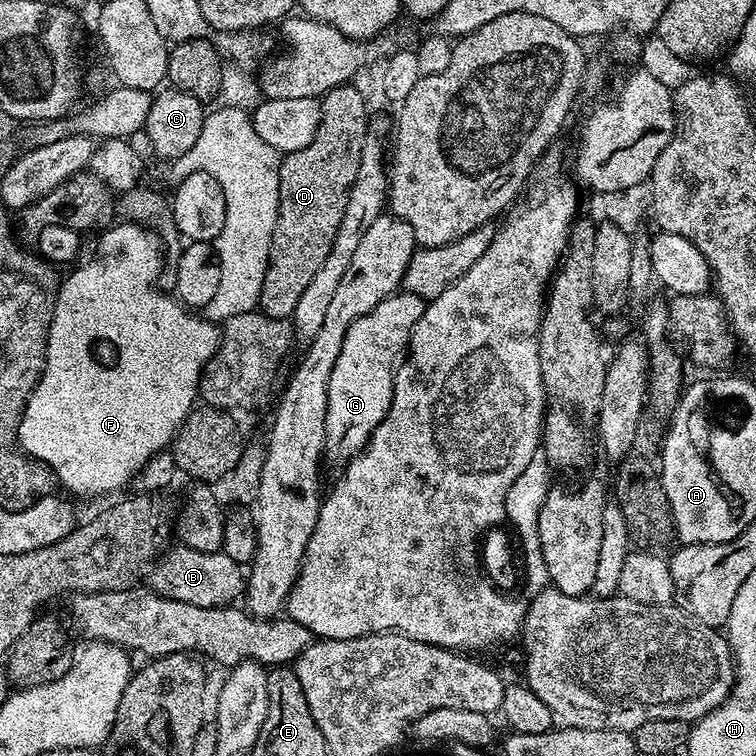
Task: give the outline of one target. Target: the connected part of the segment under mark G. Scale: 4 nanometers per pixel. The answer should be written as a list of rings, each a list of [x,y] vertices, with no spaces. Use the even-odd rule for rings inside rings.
[[[397,291],[346,330],[342,352],[330,374],[326,410],[327,443],[336,444],[344,458],[358,456],[364,451],[373,430],[390,410],[392,378],[398,361],[405,355],[414,326],[418,318],[422,318],[425,303],[416,294]]]

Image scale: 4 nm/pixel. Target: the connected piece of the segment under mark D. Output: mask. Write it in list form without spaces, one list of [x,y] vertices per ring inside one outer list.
[[[355,83],[339,84],[332,88],[320,100],[321,121],[310,146],[302,150],[294,150],[280,161],[280,201],[278,202],[278,222],[274,226],[274,234],[270,242],[268,269],[262,282],[259,311],[275,320],[288,320],[294,314],[294,306],[298,306],[298,298],[302,298],[306,286],[310,286],[314,274],[318,274],[318,266],[326,262],[326,254],[330,254],[334,234],[338,234],[338,226],[342,222],[342,214],[346,210],[346,202],[350,190],[354,186],[354,178],[358,174],[358,166],[362,162],[362,146],[364,139],[370,135],[370,115],[364,96],[355,88]]]

